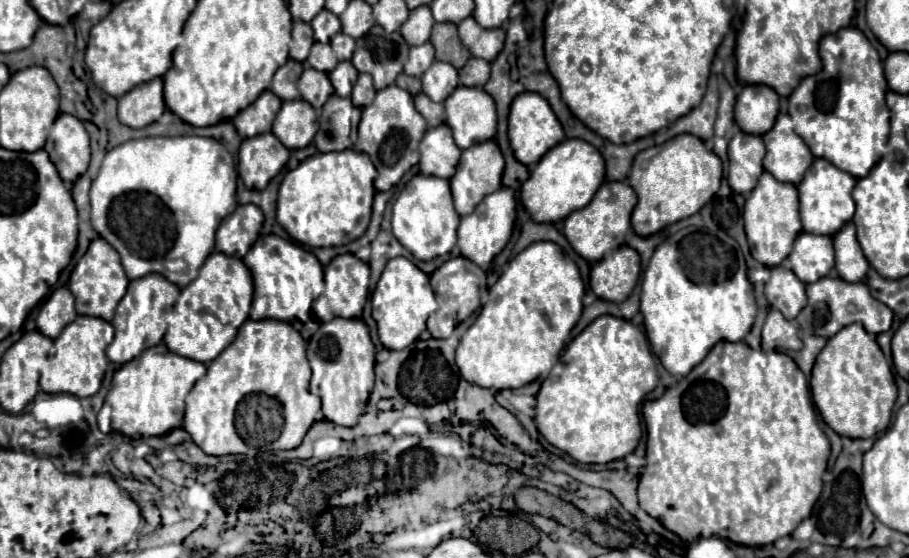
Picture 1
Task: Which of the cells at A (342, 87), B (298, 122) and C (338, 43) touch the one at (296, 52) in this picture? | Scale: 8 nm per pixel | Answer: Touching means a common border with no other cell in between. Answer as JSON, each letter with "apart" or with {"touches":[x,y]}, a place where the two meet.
{"A":"apart","B":"apart","C":"apart"}

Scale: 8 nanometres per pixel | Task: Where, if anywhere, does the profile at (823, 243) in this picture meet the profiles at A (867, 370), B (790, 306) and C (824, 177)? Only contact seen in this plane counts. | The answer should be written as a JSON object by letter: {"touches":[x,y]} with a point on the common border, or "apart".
{"A":"apart","B":{"touches":[796,275]},"C":{"touches":[817,232]}}

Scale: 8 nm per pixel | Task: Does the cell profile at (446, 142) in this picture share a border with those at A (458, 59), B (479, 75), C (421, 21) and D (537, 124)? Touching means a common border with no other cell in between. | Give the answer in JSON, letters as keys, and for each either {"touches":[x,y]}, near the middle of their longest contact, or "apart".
{"A":"apart","B":"apart","C":"apart","D":"apart"}

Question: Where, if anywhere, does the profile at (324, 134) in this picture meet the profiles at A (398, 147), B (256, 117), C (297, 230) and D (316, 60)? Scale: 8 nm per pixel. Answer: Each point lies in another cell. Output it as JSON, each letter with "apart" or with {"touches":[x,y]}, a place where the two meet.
{"A":{"touches":[357,128]},"B":"apart","C":{"touches":[335,150]},"D":"apart"}

